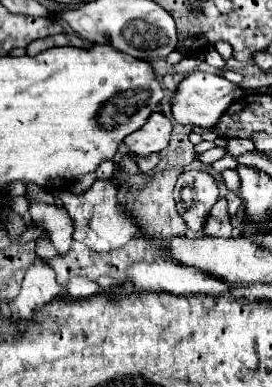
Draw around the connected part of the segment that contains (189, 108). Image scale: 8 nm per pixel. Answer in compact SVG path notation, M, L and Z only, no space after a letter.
M191 72L189 76L185 76L177 88L177 94L173 96L171 102L171 110L173 110L173 118L179 124L189 124L189 126L201 126L205 130L211 130L217 120L225 114L225 110L229 108L229 104L237 102L243 96L243 90L225 80L219 74L209 74L209 72Z

